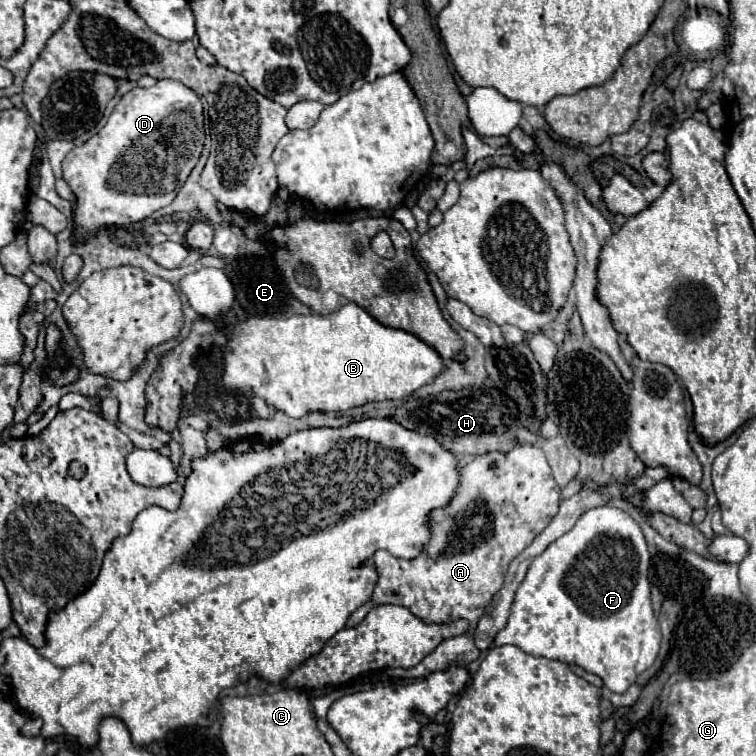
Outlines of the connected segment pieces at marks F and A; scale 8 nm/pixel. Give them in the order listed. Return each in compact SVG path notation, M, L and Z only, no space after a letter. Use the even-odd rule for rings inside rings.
M609 505L587 509L571 531L553 541L529 565L525 579L515 591L509 621L505 629L497 633L495 645L515 645L535 657L575 663L585 671L599 675L607 689L625 693L627 687L653 665L661 643L659 621L649 597L649 567L649 547L637 521L625 511Z
M515 447L509 453L485 453L459 469L459 489L453 499L429 513L431 539L415 559L397 559L387 551L375 551L365 563L375 565L379 581L373 605L393 603L407 607L425 623L469 621L469 631L439 643L417 667L387 669L391 677L421 679L435 671L469 665L479 657L473 643L477 621L493 595L503 587L509 563L547 527L559 509L559 485L541 449Z

